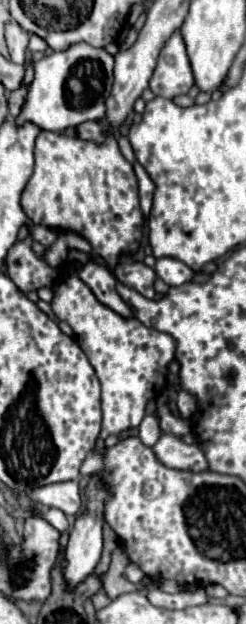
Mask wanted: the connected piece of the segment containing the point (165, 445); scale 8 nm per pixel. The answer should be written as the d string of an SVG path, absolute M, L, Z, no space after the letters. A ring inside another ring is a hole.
M162 434L160 440L154 444L154 454L162 464L177 470L190 472L206 472L208 462L200 446L186 444L182 438L174 434Z

